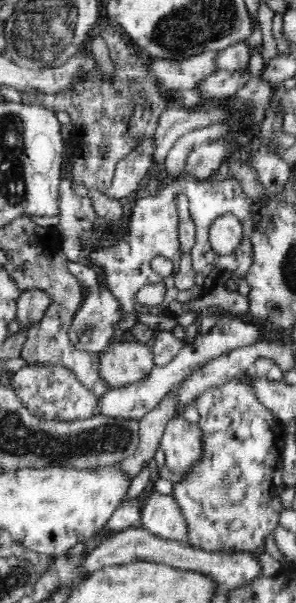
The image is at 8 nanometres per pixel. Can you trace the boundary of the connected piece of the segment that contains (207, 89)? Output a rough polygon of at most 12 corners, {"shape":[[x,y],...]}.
{"shape":[[216,70],[197,83],[202,102],[235,94],[249,81],[247,70]]}

